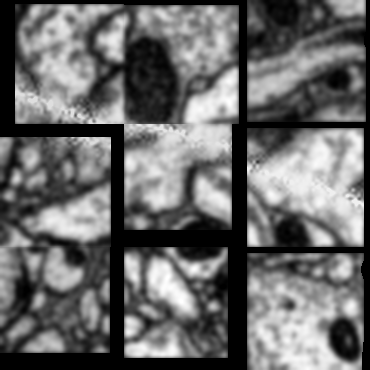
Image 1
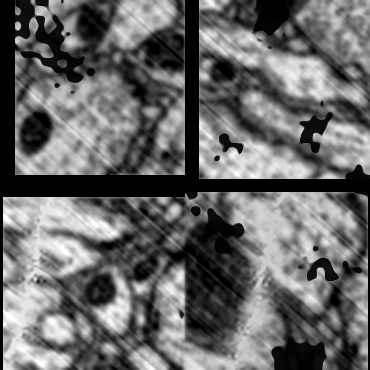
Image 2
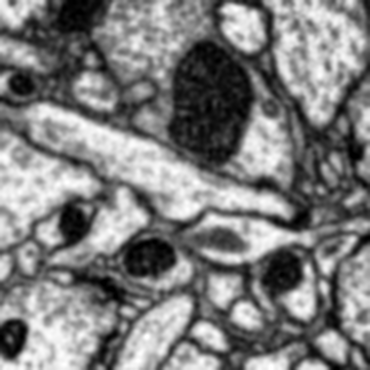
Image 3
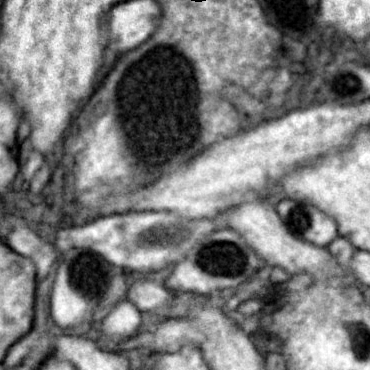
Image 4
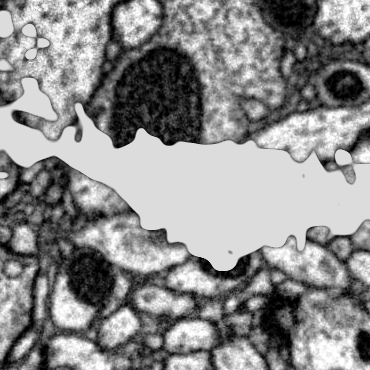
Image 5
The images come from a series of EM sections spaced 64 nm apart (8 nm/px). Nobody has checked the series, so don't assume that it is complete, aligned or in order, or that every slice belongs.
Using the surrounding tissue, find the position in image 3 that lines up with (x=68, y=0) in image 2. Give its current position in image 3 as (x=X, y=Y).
(x=51, y=203)

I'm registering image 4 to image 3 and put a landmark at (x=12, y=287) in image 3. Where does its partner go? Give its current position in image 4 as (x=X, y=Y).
(x=357, y=287)

